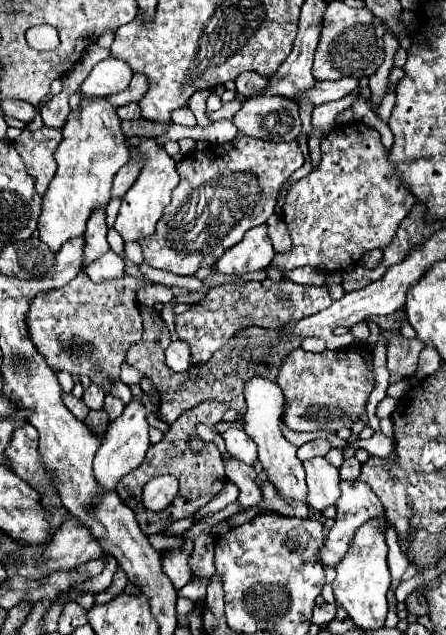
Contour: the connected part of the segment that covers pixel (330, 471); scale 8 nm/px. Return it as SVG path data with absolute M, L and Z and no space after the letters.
M311 458L303 462L309 488L309 506L317 512L333 506L339 498L339 470L325 458Z

